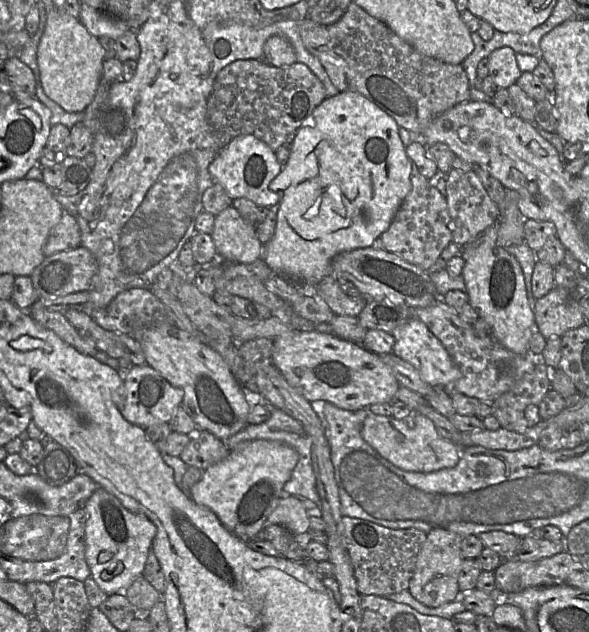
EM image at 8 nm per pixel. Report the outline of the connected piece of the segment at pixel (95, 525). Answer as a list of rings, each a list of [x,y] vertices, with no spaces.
[[[99,487],[86,503],[85,558],[91,577],[108,596],[123,593],[142,576],[147,555],[157,533],[143,514],[133,513],[111,493]]]

